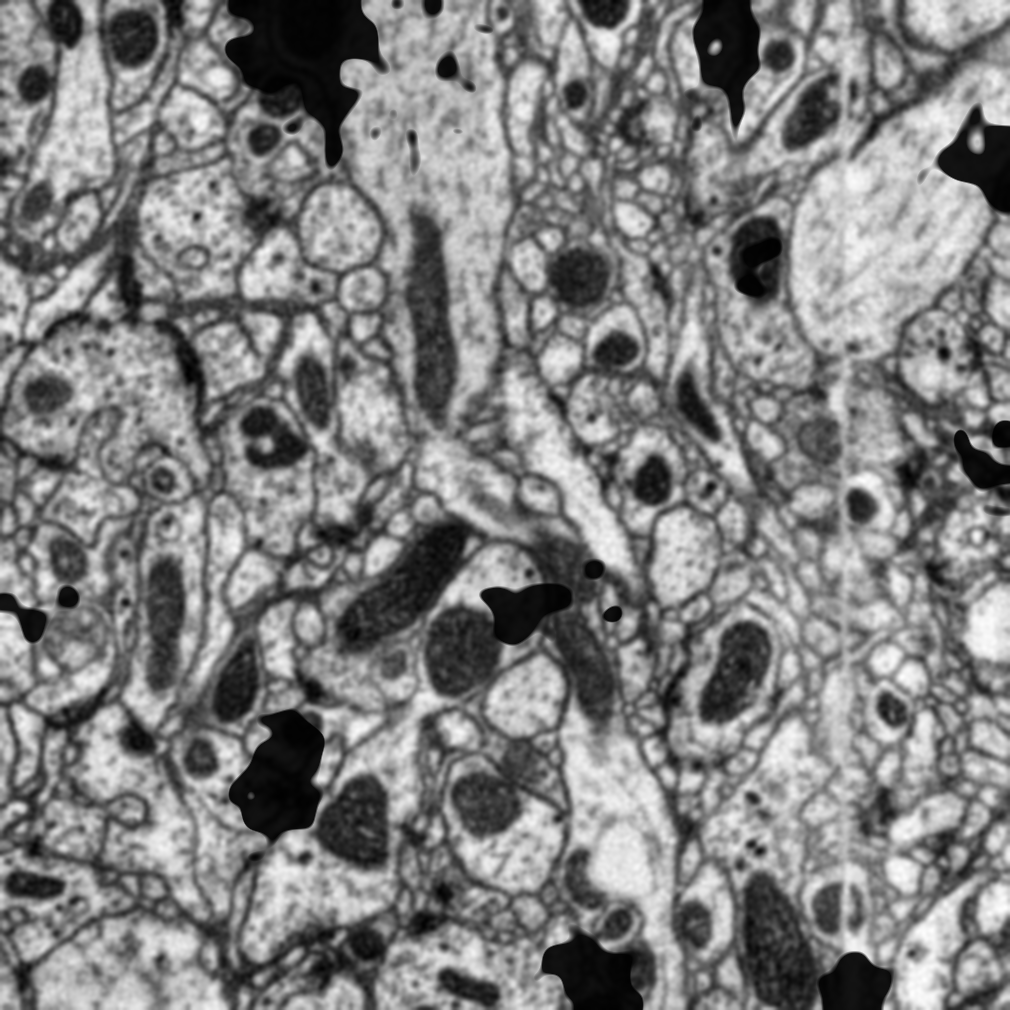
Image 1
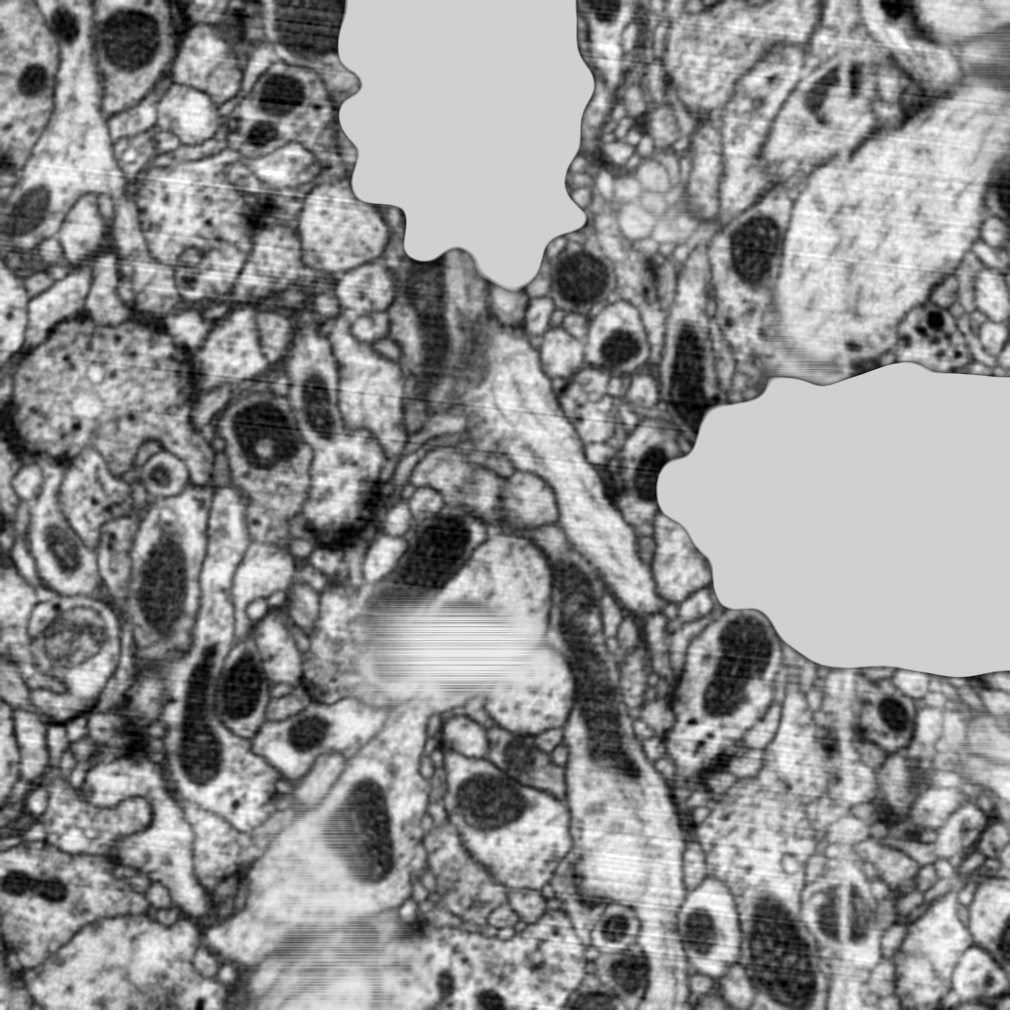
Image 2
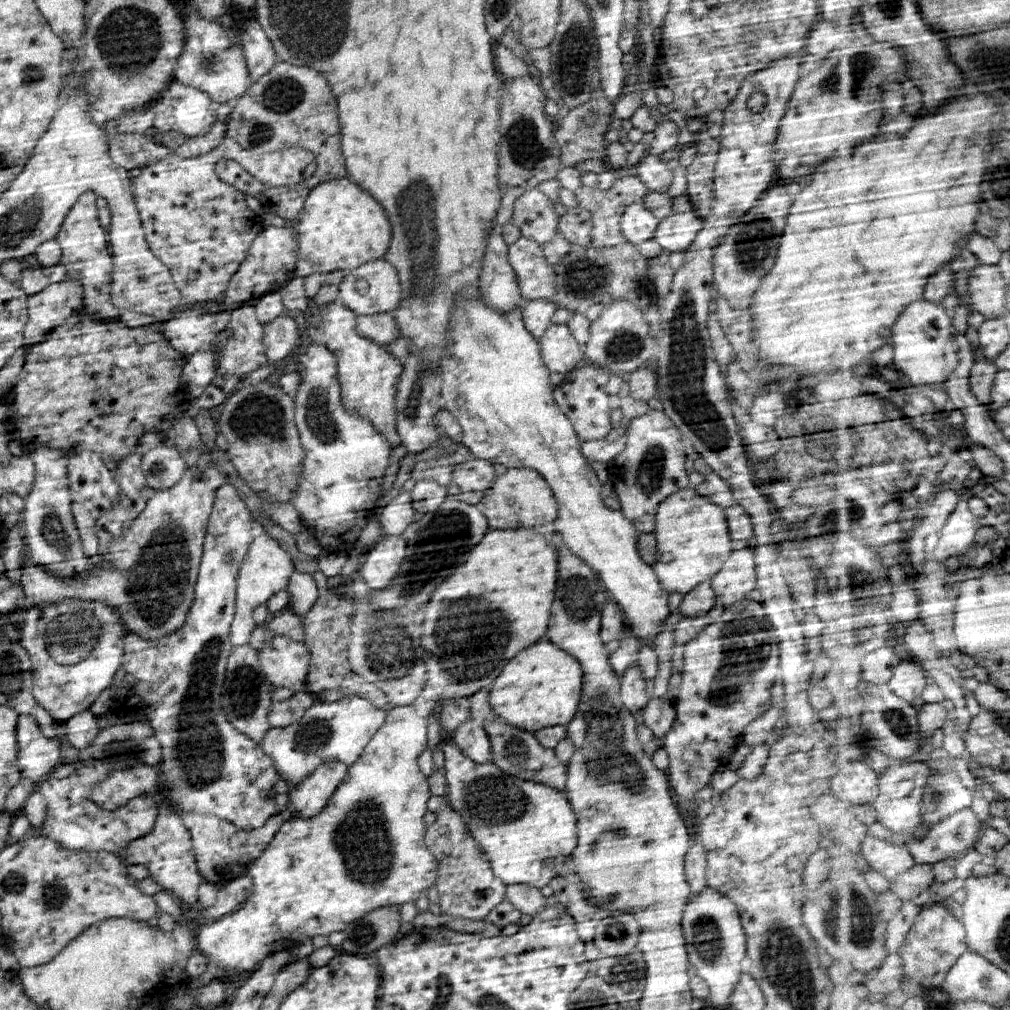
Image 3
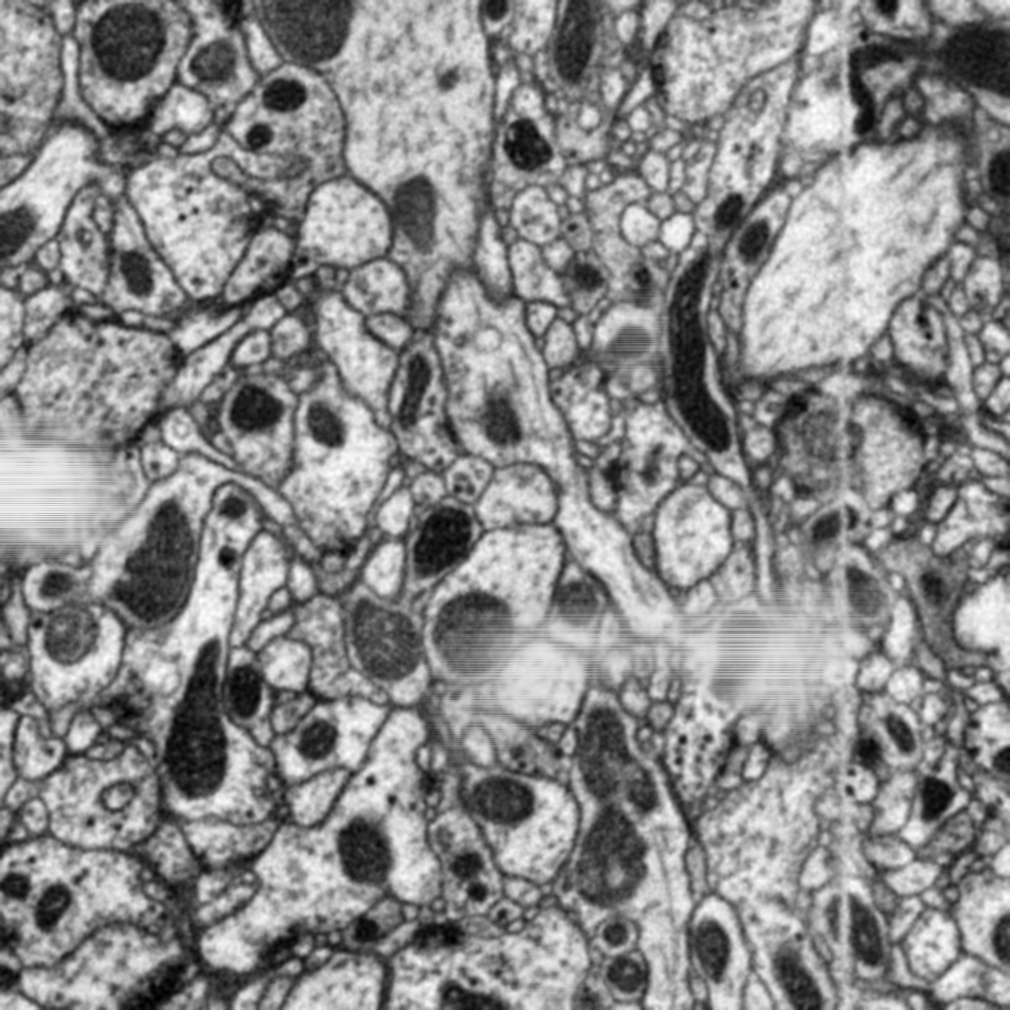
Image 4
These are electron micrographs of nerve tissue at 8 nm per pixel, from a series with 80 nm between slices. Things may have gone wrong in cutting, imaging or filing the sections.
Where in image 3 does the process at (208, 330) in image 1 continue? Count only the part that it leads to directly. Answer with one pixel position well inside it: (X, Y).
(240, 351)

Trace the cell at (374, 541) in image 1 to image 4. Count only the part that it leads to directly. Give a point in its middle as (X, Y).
(383, 571)

